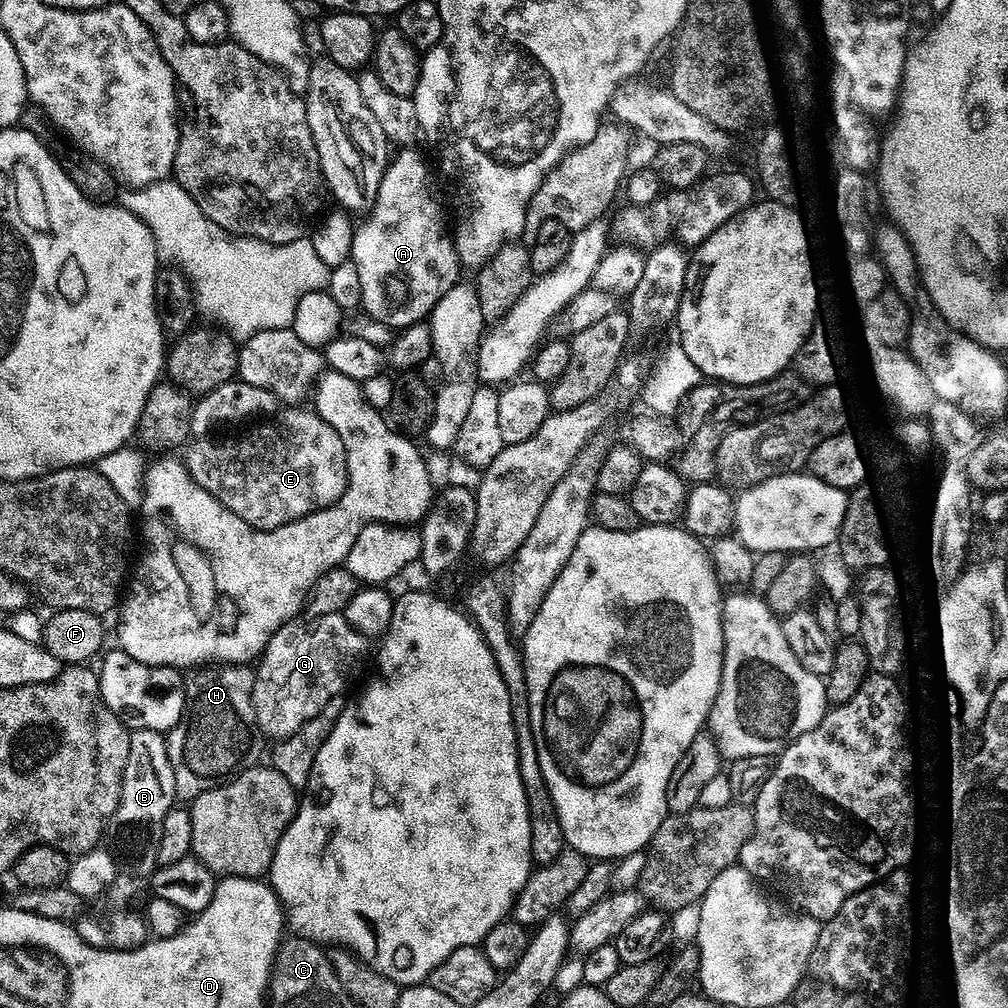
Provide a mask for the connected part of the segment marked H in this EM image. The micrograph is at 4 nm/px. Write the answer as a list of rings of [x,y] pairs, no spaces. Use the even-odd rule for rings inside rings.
[[[200,666],[184,676],[184,712],[166,733],[174,786],[181,801],[191,802],[213,788],[213,782],[223,782],[261,763],[266,740],[252,705],[255,681],[256,673],[248,666]]]

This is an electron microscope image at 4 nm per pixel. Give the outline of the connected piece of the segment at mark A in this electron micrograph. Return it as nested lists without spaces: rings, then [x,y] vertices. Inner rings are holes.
[[[401,147],[397,156],[387,161],[371,201],[372,213],[361,224],[359,221],[352,234],[350,260],[356,263],[360,300],[375,323],[393,330],[408,328],[431,313],[442,291],[432,264],[444,264],[454,256],[445,229],[440,229],[440,208],[428,189],[428,168],[414,149]]]

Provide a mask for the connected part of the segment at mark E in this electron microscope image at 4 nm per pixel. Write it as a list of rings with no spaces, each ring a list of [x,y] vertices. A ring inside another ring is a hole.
[[[288,406],[283,410],[277,411],[275,414],[269,415],[267,418],[261,419],[259,422],[252,422],[248,425],[249,428],[244,428],[241,432],[236,432],[233,436],[224,436],[221,440],[210,440],[212,438],[196,438],[191,441],[183,449],[184,456],[182,455],[182,463],[187,468],[189,475],[192,476],[192,481],[197,484],[202,490],[206,490],[214,498],[218,498],[218,502],[222,502],[222,506],[226,506],[226,510],[230,510],[234,514],[238,514],[238,518],[242,518],[242,522],[246,522],[255,528],[262,530],[274,530],[283,524],[294,522],[298,518],[302,518],[311,512],[317,512],[319,508],[329,508],[339,500],[341,494],[344,493],[344,487],[348,485],[348,467],[346,466],[346,454],[342,446],[342,438],[334,429],[323,420],[321,416],[317,416],[315,411],[309,410],[308,412],[304,406]]]

